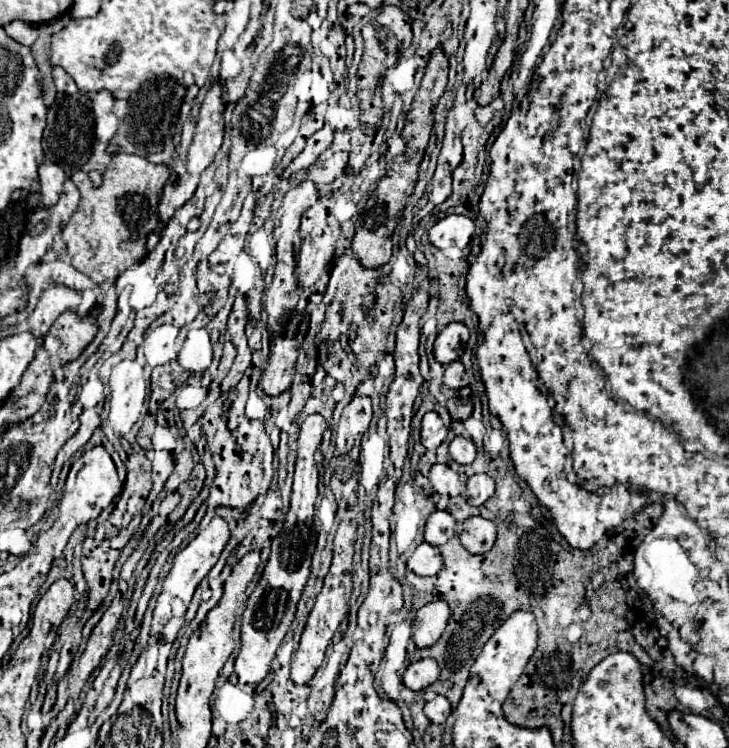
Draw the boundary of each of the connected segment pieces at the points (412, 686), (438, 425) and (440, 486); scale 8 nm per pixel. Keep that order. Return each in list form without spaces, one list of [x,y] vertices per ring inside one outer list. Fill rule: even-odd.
[[[425,658],[415,664],[411,664],[403,674],[403,684],[409,690],[425,690],[439,678],[439,666],[435,660]]]
[[[427,412],[421,424],[421,444],[427,450],[435,450],[447,438],[447,426],[437,412]]]
[[[435,464],[435,466],[431,468],[429,482],[431,482],[431,486],[433,486],[439,494],[459,496],[459,494],[463,494],[463,492],[465,492],[463,484],[459,482],[457,472],[453,472],[447,464]]]

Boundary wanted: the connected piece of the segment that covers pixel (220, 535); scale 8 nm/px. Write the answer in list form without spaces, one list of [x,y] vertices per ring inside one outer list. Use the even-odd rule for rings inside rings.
[[[215,516],[209,526],[205,530],[201,530],[189,544],[185,550],[181,550],[175,560],[173,560],[173,568],[171,572],[167,574],[165,582],[163,582],[163,588],[161,588],[161,596],[179,596],[179,594],[189,594],[193,596],[195,588],[199,586],[199,582],[207,576],[207,572],[215,566],[215,562],[219,560],[225,544],[229,540],[229,528],[227,528],[227,522],[219,516]]]

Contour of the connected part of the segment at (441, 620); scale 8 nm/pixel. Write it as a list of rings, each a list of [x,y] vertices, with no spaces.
[[[435,600],[417,610],[413,620],[413,642],[417,648],[431,648],[443,634],[449,620],[449,606],[445,600]]]

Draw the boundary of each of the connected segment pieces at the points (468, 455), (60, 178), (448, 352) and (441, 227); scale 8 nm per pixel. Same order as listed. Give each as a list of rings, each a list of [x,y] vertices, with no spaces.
[[[455,436],[453,442],[449,444],[449,456],[457,464],[471,464],[477,458],[477,448],[475,448],[473,440],[463,438],[463,436]]]
[[[41,164],[39,166],[39,180],[41,180],[41,200],[45,206],[55,204],[59,194],[63,192],[63,182],[67,180],[65,170],[59,164]]]
[[[463,322],[447,324],[435,340],[435,348],[433,348],[435,360],[441,364],[449,364],[449,362],[459,360],[465,350],[467,340],[469,340],[469,328]]]
[[[445,216],[439,220],[431,230],[429,230],[429,240],[437,248],[449,248],[449,246],[459,246],[465,248],[475,234],[475,224],[467,216]]]

